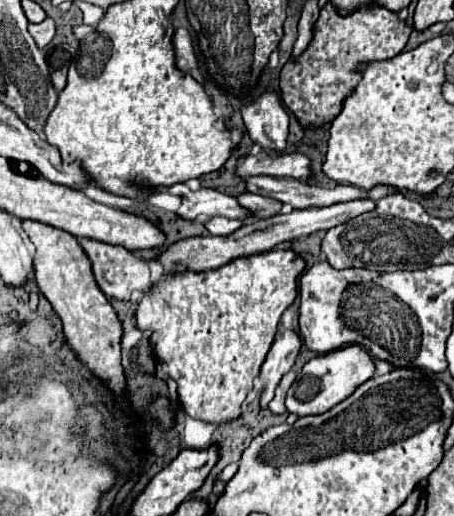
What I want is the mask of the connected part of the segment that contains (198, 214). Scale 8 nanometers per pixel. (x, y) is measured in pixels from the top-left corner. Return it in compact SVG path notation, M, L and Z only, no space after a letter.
M176 184L170 188L156 188L154 194L158 192L170 192L182 198L180 208L176 210L176 214L184 220L208 220L212 216L226 216L226 218L238 218L244 220L250 214L238 204L236 198L226 196L218 190L212 188L198 188L198 190L190 190L186 184Z

